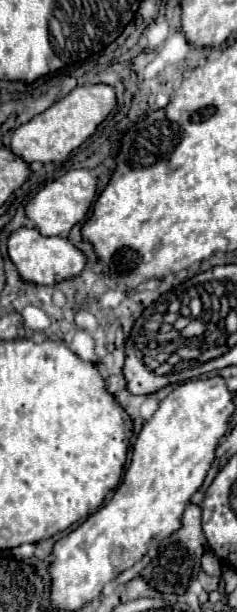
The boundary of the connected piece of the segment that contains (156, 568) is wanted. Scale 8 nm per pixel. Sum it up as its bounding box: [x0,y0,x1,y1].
[143,503,207,595]

